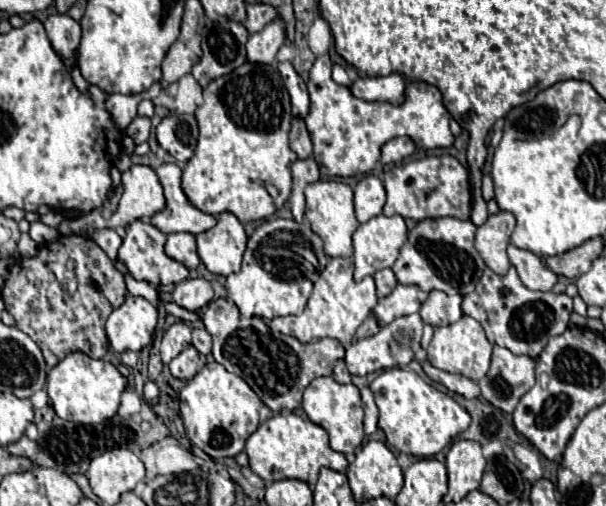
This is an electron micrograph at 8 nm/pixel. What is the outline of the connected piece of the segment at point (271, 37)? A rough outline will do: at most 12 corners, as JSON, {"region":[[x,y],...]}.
{"region":[[281,19],[249,35],[247,61],[269,65],[285,41]]}

